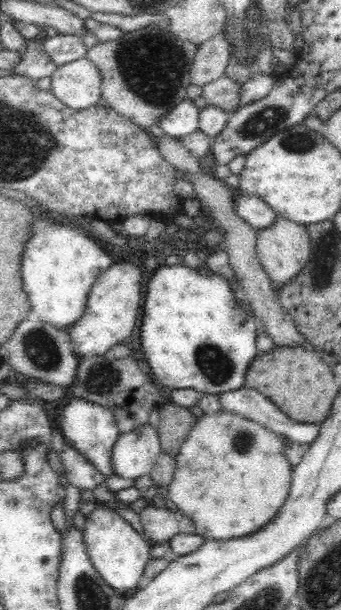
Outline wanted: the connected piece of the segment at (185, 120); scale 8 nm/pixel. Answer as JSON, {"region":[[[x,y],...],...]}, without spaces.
{"region":[[[187,98],[175,105],[157,124],[164,135],[180,139],[188,133],[199,130],[199,111]]]}

